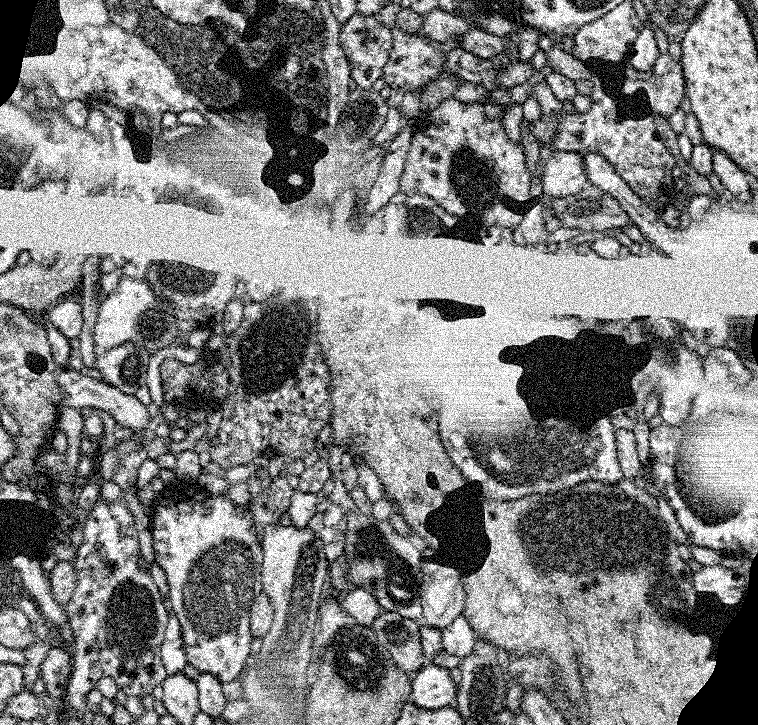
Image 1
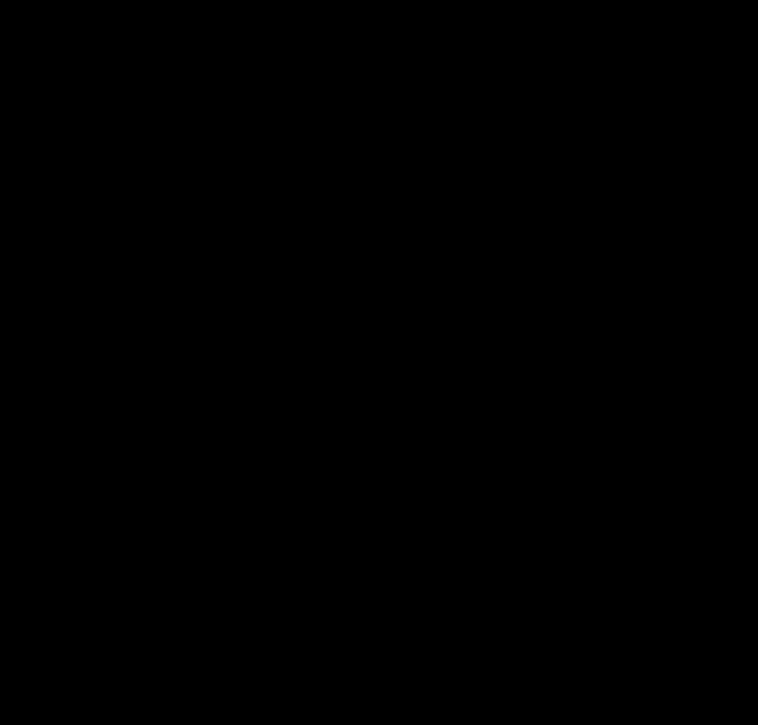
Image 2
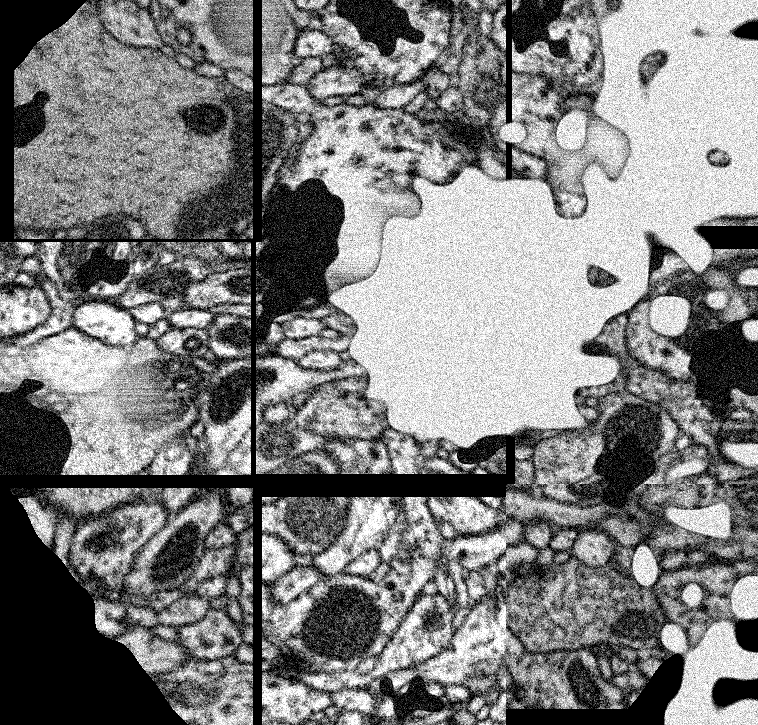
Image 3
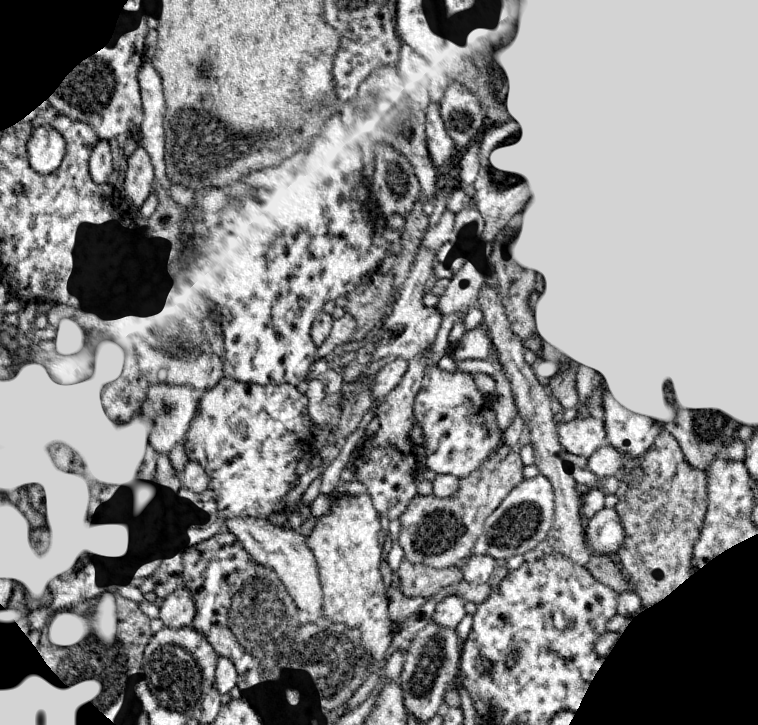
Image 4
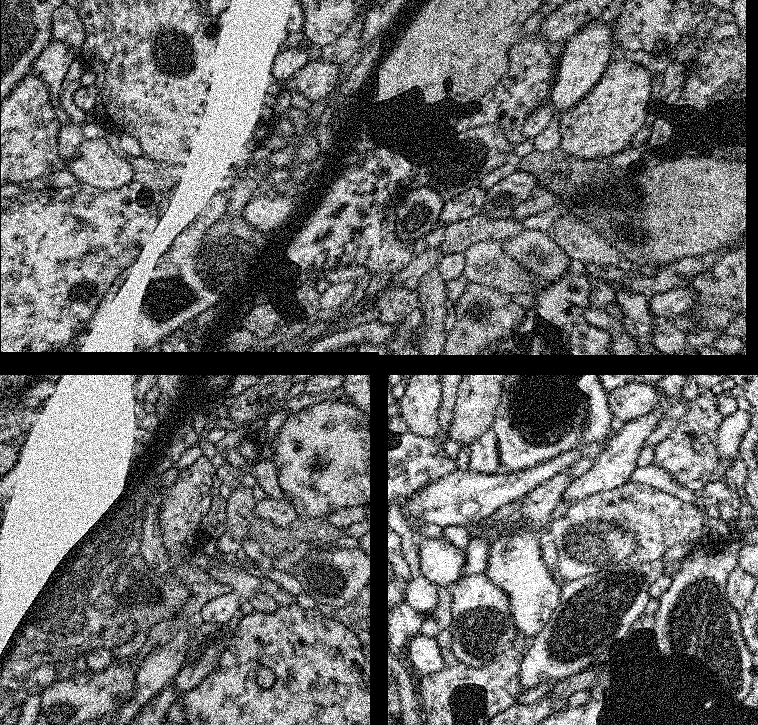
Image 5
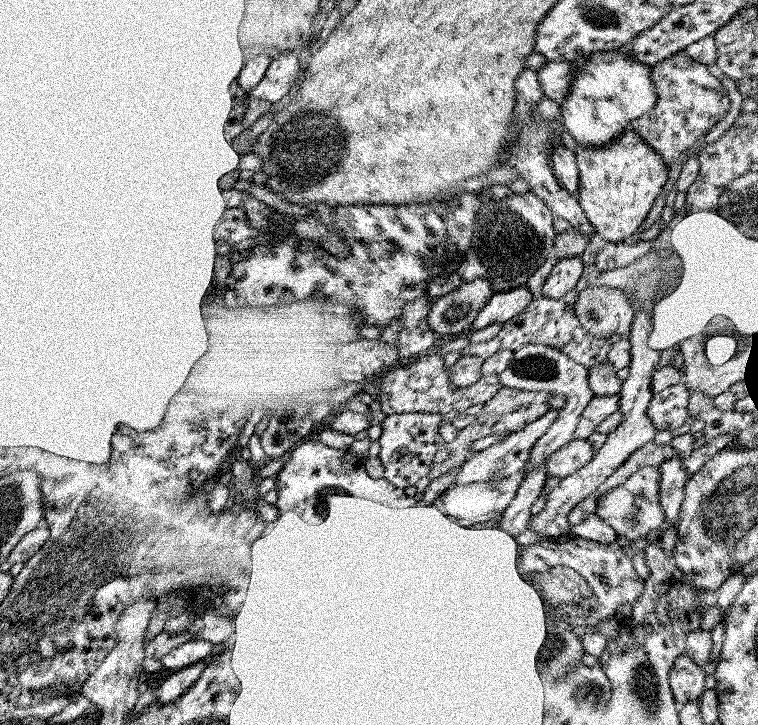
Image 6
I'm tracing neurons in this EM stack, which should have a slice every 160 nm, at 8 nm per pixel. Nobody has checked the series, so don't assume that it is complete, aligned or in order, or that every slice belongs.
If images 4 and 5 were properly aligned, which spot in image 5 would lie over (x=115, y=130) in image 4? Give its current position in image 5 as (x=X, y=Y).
(x=323, y=42)

